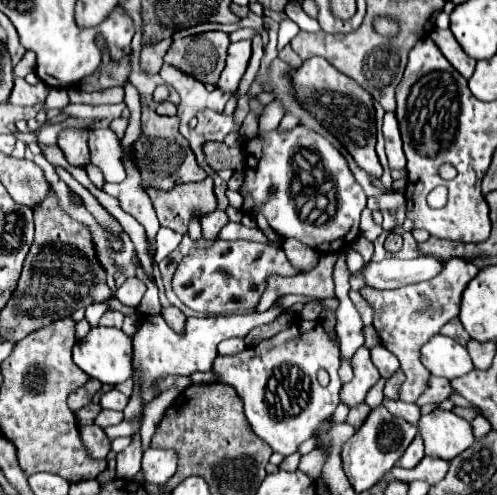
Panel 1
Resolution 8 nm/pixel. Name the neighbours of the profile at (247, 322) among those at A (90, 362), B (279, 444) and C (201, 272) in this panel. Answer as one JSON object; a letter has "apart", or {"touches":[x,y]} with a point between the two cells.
{"A":{"touches":[132,355]},"B":{"touches":[213,362]},"C":{"touches":[221,314]}}

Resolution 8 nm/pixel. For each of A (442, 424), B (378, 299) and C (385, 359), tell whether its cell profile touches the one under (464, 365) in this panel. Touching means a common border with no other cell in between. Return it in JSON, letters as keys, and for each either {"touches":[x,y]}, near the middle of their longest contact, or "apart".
{"A":"apart","B":{"touches":[420,354]},"C":"apart"}

